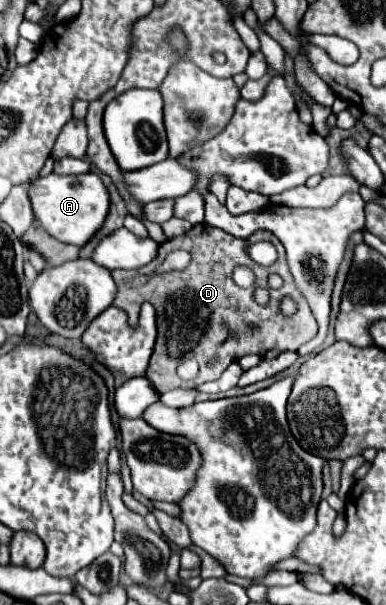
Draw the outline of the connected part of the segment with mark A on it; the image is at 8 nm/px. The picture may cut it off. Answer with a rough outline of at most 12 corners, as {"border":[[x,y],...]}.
{"border":[[97,173],[35,179],[35,219],[83,247],[105,223]]}

